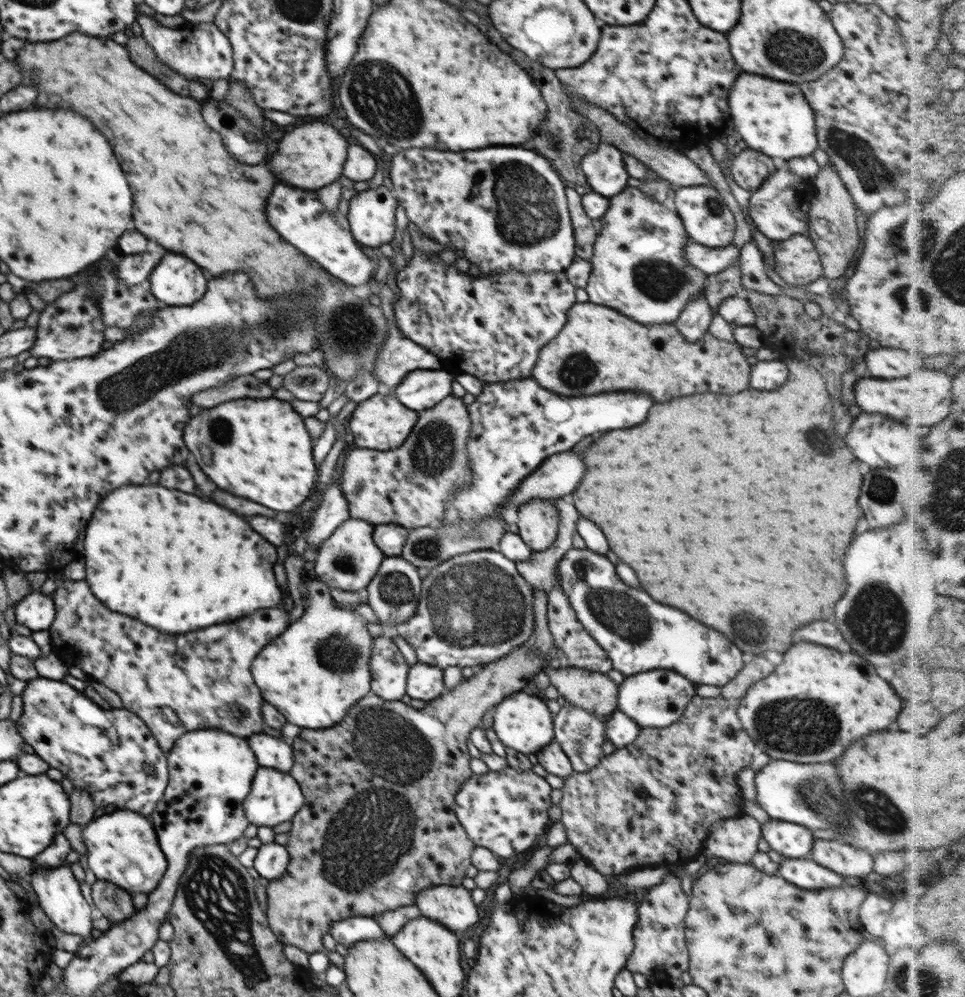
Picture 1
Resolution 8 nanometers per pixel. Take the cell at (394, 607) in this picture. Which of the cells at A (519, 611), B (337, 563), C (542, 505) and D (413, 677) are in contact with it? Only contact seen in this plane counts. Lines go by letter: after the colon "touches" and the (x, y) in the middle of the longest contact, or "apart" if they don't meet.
A: touches (415, 609)
B: touches (375, 572)
C: apart
D: apart

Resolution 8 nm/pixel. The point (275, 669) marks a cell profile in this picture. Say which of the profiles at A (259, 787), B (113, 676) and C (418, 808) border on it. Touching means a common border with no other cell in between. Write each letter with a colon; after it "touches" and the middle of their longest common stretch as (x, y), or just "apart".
A: apart
B: touches (255, 657)
C: touches (341, 719)

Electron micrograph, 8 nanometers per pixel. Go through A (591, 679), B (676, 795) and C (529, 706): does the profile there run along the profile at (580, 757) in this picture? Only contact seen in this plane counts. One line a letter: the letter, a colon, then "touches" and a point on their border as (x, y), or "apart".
A: touches (583, 709)
B: touches (590, 768)
C: touches (553, 728)

